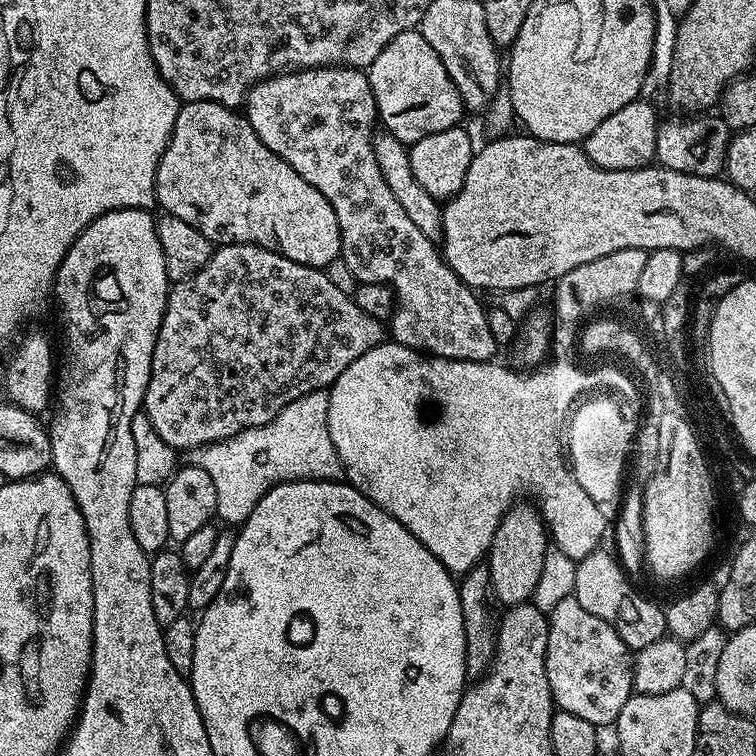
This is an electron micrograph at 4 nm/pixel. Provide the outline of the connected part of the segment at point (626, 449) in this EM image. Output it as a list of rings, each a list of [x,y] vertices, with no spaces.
[[[600,394],[577,403],[567,427],[566,456],[578,486],[582,486],[596,504],[608,506],[612,499],[621,495],[624,463],[629,463],[633,448],[634,424],[626,420],[615,399]]]

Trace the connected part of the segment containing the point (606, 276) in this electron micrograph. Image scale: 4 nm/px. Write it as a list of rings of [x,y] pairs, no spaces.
[[[646,248],[614,250],[614,254],[602,254],[602,258],[594,258],[594,262],[582,262],[582,266],[574,266],[574,270],[559,276],[554,282],[553,288],[556,289],[552,292],[551,311],[554,316],[556,311],[555,319],[560,319],[564,324],[576,324],[583,316],[591,317],[596,304],[616,300],[619,296],[633,295],[648,254],[649,249]]]

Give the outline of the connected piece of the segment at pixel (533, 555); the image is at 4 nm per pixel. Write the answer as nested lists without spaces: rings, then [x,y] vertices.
[[[513,503],[502,518],[486,557],[486,566],[494,582],[496,599],[504,606],[527,604],[531,601],[538,586],[538,578],[542,578],[542,562],[546,562],[546,554],[550,547],[550,533],[544,517],[531,503],[520,503]]]

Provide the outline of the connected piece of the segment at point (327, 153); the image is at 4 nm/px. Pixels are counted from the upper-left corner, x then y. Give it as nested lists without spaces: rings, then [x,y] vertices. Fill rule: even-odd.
[[[339,66],[301,68],[269,76],[267,80],[259,80],[257,84],[248,90],[246,115],[250,126],[254,126],[254,134],[258,134],[258,138],[262,138],[262,142],[267,148],[274,150],[274,154],[278,154],[278,158],[282,158],[287,164],[294,166],[294,170],[298,170],[298,174],[302,174],[302,178],[306,178],[306,182],[310,182],[310,186],[314,186],[314,190],[318,190],[318,194],[322,194],[322,198],[326,198],[326,202],[330,202],[330,206],[334,206],[334,215],[338,218],[338,226],[340,227],[340,260],[342,264],[348,267],[349,274],[354,278],[353,281],[361,284],[386,284],[392,289],[394,303],[390,317],[390,336],[395,343],[407,348],[413,348],[413,350],[421,354],[446,357],[448,360],[482,361],[487,363],[495,357],[493,355],[498,352],[498,346],[494,342],[494,334],[490,334],[490,322],[488,321],[485,305],[480,305],[479,298],[481,299],[481,297],[457,278],[454,270],[450,270],[450,266],[445,264],[444,257],[437,245],[428,237],[424,237],[422,232],[414,226],[414,223],[410,222],[409,215],[402,210],[401,203],[394,198],[393,191],[390,190],[386,184],[386,179],[382,176],[382,170],[379,169],[378,161],[375,158],[375,146],[373,144],[374,133],[378,128],[376,99],[370,90],[370,82],[367,75],[361,69],[342,68]]]

